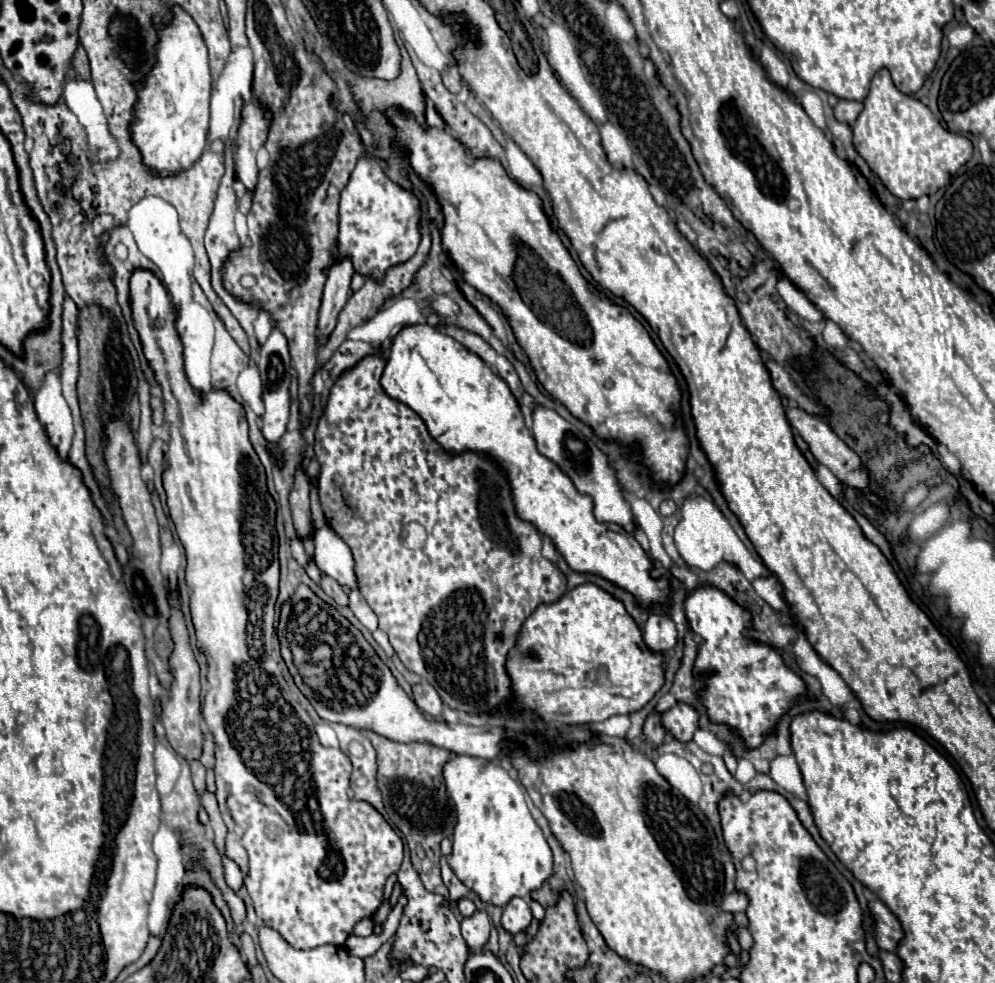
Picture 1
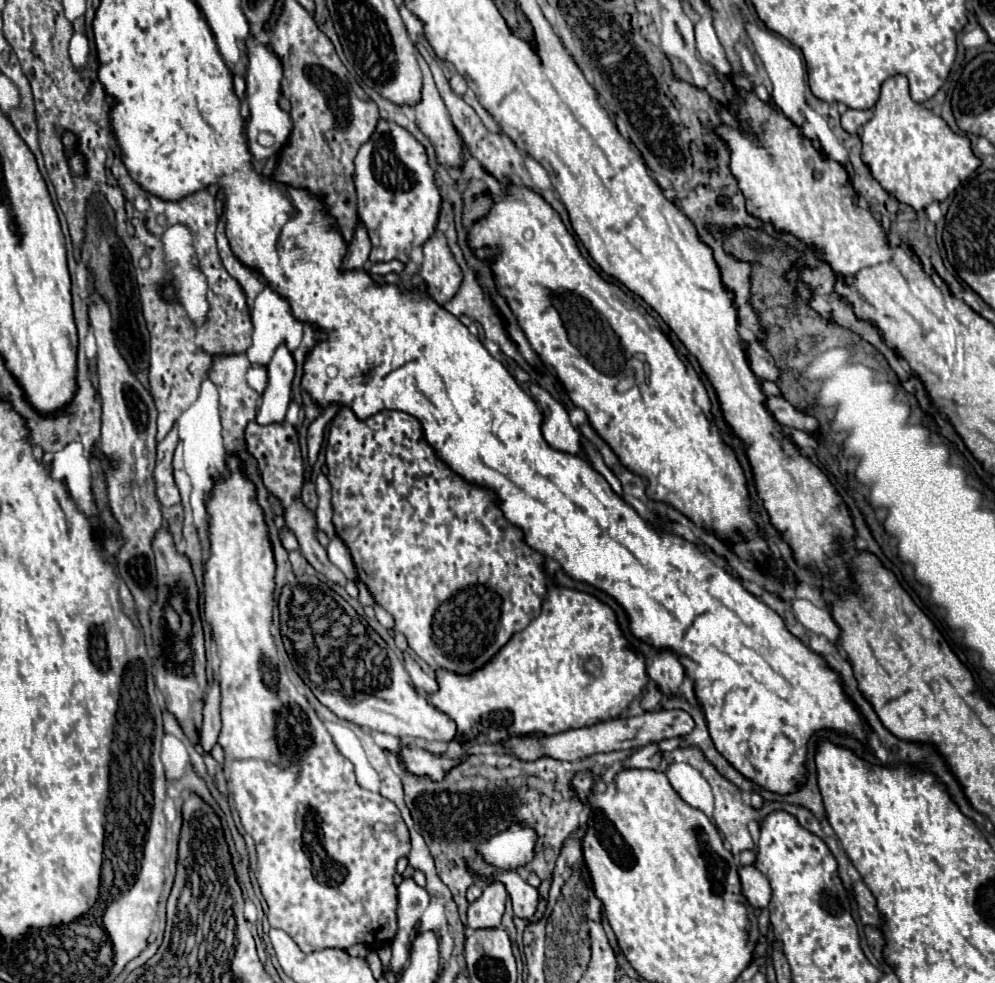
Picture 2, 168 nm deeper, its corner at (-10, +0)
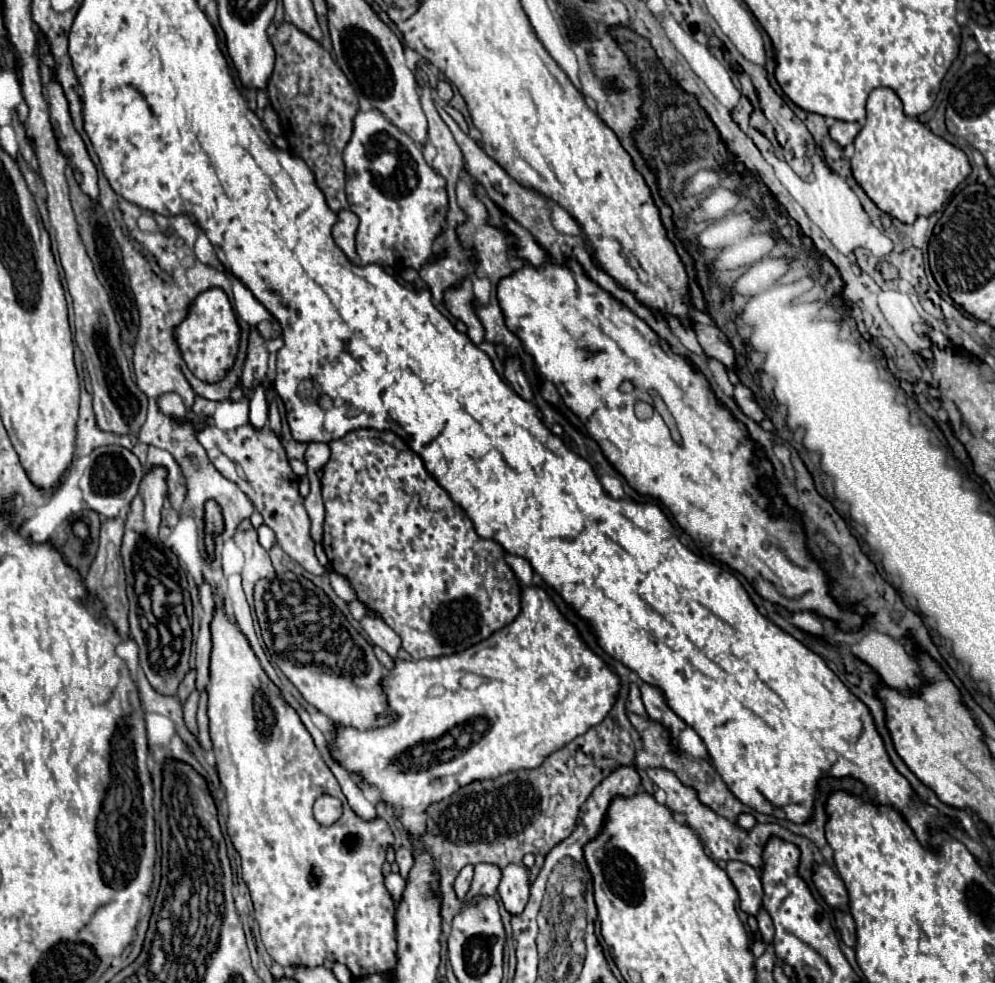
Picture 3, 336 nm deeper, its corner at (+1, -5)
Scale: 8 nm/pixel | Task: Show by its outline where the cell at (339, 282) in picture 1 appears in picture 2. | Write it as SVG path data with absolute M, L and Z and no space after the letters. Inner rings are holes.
M358 224L356 232L354 232L354 240L348 246L348 252L346 252L344 260L342 260L342 270L362 270L364 264L368 262L368 254L370 254L368 234Z

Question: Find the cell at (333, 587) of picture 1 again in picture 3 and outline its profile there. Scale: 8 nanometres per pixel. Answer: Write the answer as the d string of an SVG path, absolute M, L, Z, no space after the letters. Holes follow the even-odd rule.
M193 423L193 427L197 427L197 441L205 447L211 463L219 469L223 477L237 483L237 487L251 499L255 509L263 515L265 525L275 531L277 545L281 545L281 549L291 559L299 561L309 573L325 575L327 571L319 565L313 551L307 511L303 507L303 497L299 495L299 477L291 471L285 449L281 447L277 435L269 427L239 427L233 431L223 431L201 423Z

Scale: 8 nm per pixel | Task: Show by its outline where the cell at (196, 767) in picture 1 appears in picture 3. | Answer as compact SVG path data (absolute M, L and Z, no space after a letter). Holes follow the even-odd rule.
M190 670L183 681L180 683L178 687L177 694L179 695L179 698L181 699L181 702L184 704L187 700L187 697L190 695L191 691L195 689L196 685L196 671Z

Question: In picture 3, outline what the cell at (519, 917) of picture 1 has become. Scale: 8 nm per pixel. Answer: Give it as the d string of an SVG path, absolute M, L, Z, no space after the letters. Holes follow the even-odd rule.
M507 865L503 869L503 879L499 883L499 895L505 909L511 915L517 915L525 909L529 901L529 871L525 865Z

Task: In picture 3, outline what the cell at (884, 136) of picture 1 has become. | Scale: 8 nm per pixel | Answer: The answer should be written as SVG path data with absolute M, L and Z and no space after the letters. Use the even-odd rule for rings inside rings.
M879 87L873 89L867 99L867 123L855 139L855 155L851 157L851 169L855 181L863 187L867 197L885 213L899 219L901 223L913 223L917 217L929 217L942 210L950 200L955 189L963 179L969 177L971 165L967 155L945 139L937 137L917 119L911 119L903 113L901 99L893 89Z

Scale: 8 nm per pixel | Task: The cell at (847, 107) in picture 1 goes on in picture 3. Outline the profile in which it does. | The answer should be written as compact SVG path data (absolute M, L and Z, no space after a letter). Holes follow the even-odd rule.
M835 121L835 123L831 125L831 129L829 129L831 139L833 139L835 143L839 143L841 147L853 143L859 131L861 131L861 125L859 125L859 123L847 123L847 121Z

